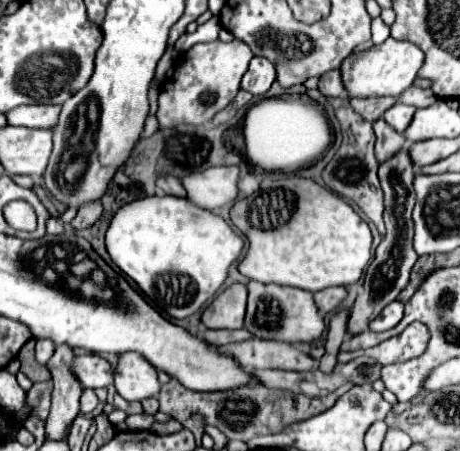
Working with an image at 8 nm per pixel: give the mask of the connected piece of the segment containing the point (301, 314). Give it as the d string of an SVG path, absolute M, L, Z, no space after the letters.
M250 281L244 327L252 333L252 337L258 339L274 339L284 343L312 343L324 333L326 323L310 291L296 289L296 287L282 287L274 283L266 285L266 283Z

